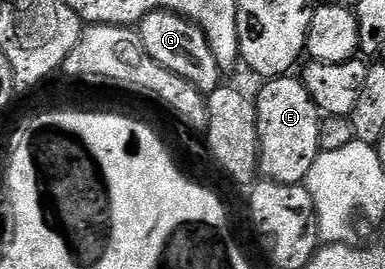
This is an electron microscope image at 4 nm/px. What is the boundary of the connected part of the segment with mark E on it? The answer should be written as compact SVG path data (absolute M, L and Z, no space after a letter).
M283 76L272 78L261 83L262 91L256 94L258 107L258 169L263 179L279 182L280 184L292 184L297 186L305 183L308 172L314 166L320 153L320 128L323 115L317 104L308 94L308 88L304 88L301 77Z

